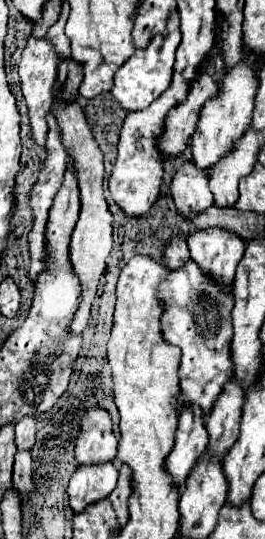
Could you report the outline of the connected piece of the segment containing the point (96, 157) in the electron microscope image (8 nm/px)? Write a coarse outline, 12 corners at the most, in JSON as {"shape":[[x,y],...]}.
{"shape":[[80,106],[54,108],[80,184],[80,220],[70,264],[82,302],[72,334],[90,304],[112,250],[102,152]]}

